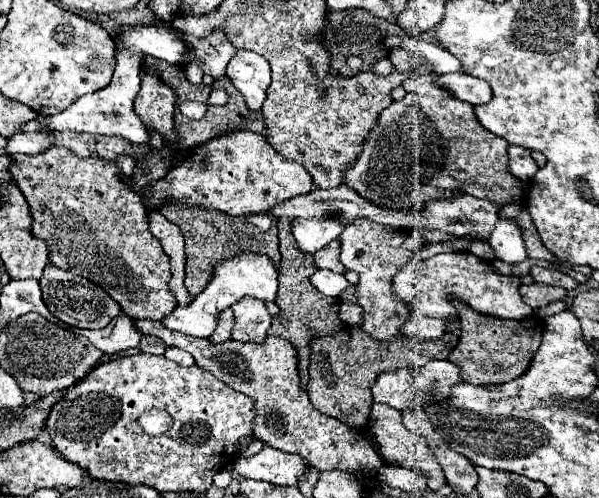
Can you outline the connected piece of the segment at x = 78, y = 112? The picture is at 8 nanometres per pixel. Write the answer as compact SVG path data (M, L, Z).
M130 26L124 28L116 36L116 66L110 84L104 90L92 92L76 100L70 108L66 108L58 116L44 118L44 124L52 126L52 130L72 130L72 132L92 132L92 134L106 134L106 136L122 136L130 142L148 142L148 130L140 122L134 112L134 98L140 90L142 58L154 56L164 58L172 64L184 64L184 40L172 30L164 26Z

